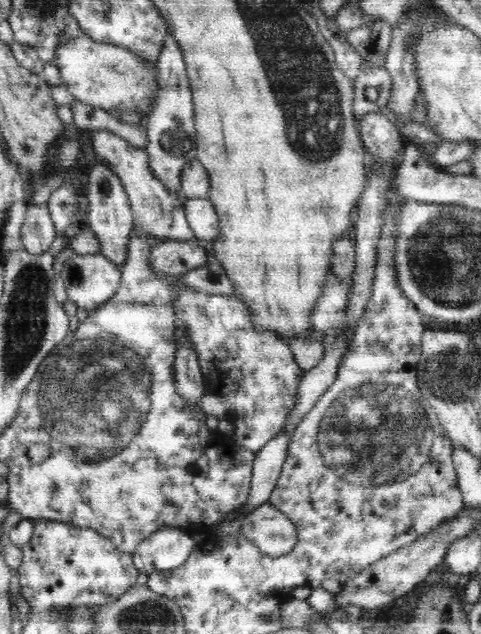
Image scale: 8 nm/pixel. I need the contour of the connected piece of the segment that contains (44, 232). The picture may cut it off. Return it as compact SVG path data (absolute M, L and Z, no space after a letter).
M28 203L26 219L22 225L22 245L31 254L43 254L50 249L59 235L50 217L48 206Z

